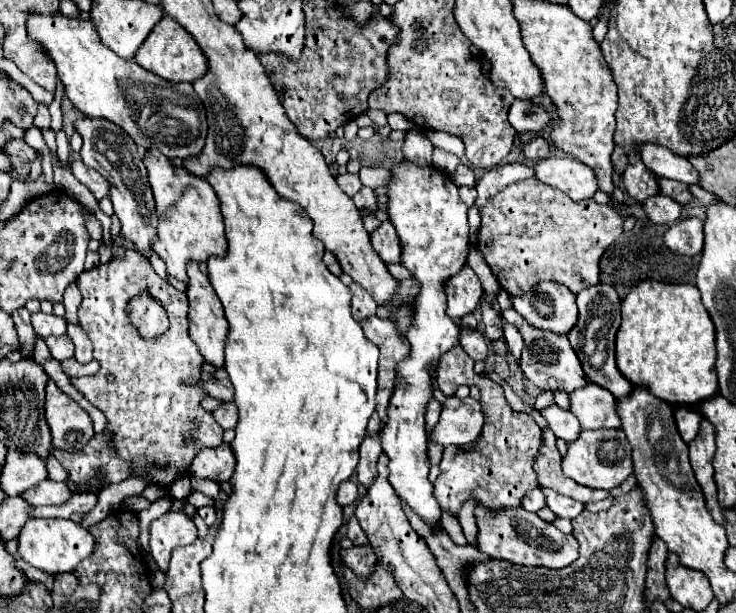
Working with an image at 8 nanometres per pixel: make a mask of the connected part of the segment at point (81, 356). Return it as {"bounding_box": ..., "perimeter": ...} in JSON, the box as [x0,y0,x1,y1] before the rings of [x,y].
{"bounding_box":[66,322,92,364],"perimeter":[[[68,322],[66,334],[72,338],[72,342],[74,342],[74,346],[76,346],[74,358],[76,358],[78,362],[82,362],[82,364],[88,364],[88,362],[92,360],[92,342],[90,342],[88,334],[80,328],[80,324],[72,324],[72,322]]]}

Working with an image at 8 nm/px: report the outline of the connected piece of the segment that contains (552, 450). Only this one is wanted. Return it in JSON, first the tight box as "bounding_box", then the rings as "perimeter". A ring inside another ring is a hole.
{"bounding_box":[534,428,608,504],"perimeter":[[[542,428],[542,450],[538,450],[534,460],[536,460],[534,470],[538,474],[540,486],[552,488],[582,504],[604,500],[608,496],[608,492],[604,492],[604,490],[590,490],[586,486],[578,486],[576,482],[570,482],[570,478],[566,478],[562,474],[562,468],[560,468],[562,456],[556,448],[556,436],[550,428]]]}

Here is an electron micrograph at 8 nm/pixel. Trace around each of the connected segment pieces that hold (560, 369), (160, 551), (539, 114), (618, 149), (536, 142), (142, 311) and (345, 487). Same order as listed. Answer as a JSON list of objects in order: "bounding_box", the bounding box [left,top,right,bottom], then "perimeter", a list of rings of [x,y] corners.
[{"bounding_box":[502,308,586,392],"perimeter":[[[508,308],[508,310],[502,310],[502,318],[516,326],[518,332],[522,334],[524,338],[524,350],[522,350],[522,372],[524,376],[534,384],[538,386],[540,390],[564,390],[564,392],[572,392],[576,388],[582,388],[586,386],[586,376],[584,376],[584,370],[578,362],[578,356],[576,352],[572,350],[568,338],[564,334],[550,334],[546,330],[536,330],[534,326],[530,326],[514,308]]]},{"bounding_box":[150,512,196,570],"perimeter":[[[166,512],[150,524],[150,548],[160,570],[168,570],[170,552],[176,546],[192,544],[196,540],[196,526],[184,512]]]},{"bounding_box":[508,98,552,132],"perimeter":[[[514,98],[510,110],[508,110],[508,122],[516,132],[542,132],[544,128],[552,126],[552,114],[532,100],[520,100]]]},{"bounding_box":[611,145,628,173],"perimeter":[[[616,145],[611,156],[614,170],[623,173],[628,165],[628,158],[621,146]]]},{"bounding_box":[522,136,550,162],"perimeter":[[[538,136],[538,138],[534,138],[530,144],[524,146],[522,154],[524,154],[526,160],[534,160],[534,162],[536,162],[536,160],[542,160],[542,158],[546,158],[546,156],[550,154],[550,144],[548,144],[542,136]]]},{"bounding_box":[128,294,168,340],"perimeter":[[[142,294],[134,300],[130,300],[128,304],[130,308],[130,322],[140,330],[144,340],[152,340],[160,334],[166,332],[168,326],[168,316],[162,310],[160,302],[156,302],[154,298]]]},{"bounding_box":[336,480,358,506],"perimeter":[[[346,480],[346,482],[342,482],[342,484],[338,486],[338,490],[336,490],[336,500],[338,500],[340,506],[352,504],[356,498],[358,498],[358,486],[356,486],[354,482]]]}]

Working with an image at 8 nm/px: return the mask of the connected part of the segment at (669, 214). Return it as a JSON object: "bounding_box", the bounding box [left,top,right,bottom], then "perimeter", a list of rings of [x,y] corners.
{"bounding_box":[642,194,682,224],"perimeter":[[[656,194],[654,198],[648,198],[646,202],[642,202],[642,208],[646,218],[654,224],[674,224],[680,218],[680,210],[682,210],[678,202],[662,194]]]}

